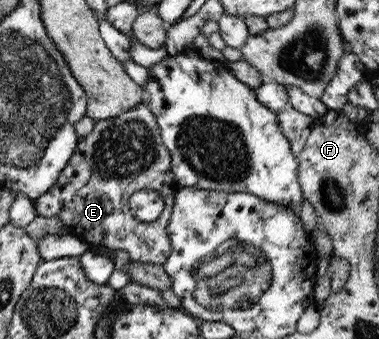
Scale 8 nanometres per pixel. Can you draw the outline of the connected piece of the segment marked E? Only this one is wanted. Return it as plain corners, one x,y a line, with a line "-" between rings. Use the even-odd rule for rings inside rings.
144,99
140,105
136,105
134,109
126,111
126,113
120,113
118,117
94,121
92,130
77,141
74,153
56,178
56,182
45,193
32,201
34,215
56,217
56,219
60,219
60,223
66,227
70,235
94,248
126,251
131,262
140,263
140,265
145,263
164,264
171,250
166,225
168,225
168,217
174,204
174,195
180,189
170,173
170,163
170,155
161,143
159,128
-
140,190
156,191
164,201
164,210
152,223
136,221
128,210
128,197

